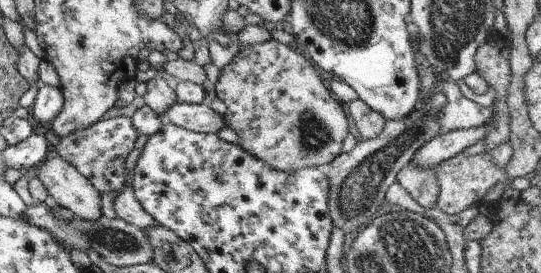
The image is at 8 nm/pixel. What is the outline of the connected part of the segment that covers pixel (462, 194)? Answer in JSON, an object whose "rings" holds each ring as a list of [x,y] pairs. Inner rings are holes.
{"rings":[[[482,152],[475,156],[465,156],[465,154],[449,157],[433,168],[435,180],[438,186],[438,193],[435,206],[443,213],[454,216],[477,204],[487,203],[498,196],[504,199],[516,199],[520,197],[518,190],[512,188],[512,179],[505,173],[504,167],[498,167],[492,163],[489,152]]]}

